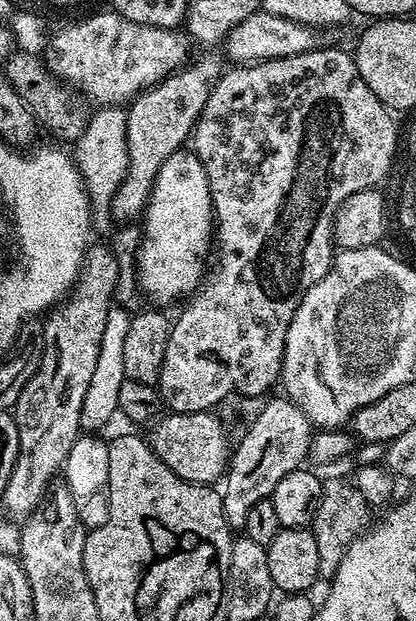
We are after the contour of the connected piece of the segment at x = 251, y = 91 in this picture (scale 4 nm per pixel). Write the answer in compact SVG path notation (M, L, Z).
M328 45L316 51L299 53L282 59L268 59L262 63L233 65L222 74L213 85L197 126L191 136L192 150L197 152L199 161L205 163L207 181L213 194L213 217L215 220L215 251L217 260L208 264L203 275L203 282L191 298L184 304L178 319L172 320L167 341L167 353L163 353L163 369L159 390L164 406L170 412L182 415L196 411L209 411L213 406L224 404L234 394L232 392L241 383L242 396L264 396L264 391L281 378L281 362L287 341L287 329L311 285L323 281L335 258L335 240L333 237L333 219L337 210L351 197L360 191L368 191L378 186L377 182L393 167L393 154L397 151L397 127L393 124L394 116L390 108L385 107L367 89L367 81L359 77L352 54L348 50L336 51Z

